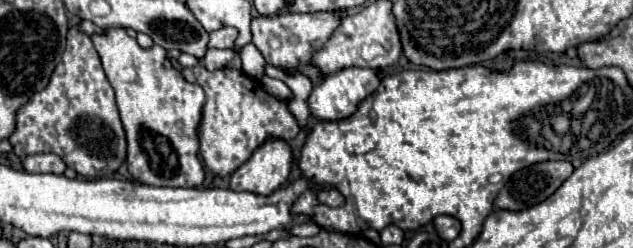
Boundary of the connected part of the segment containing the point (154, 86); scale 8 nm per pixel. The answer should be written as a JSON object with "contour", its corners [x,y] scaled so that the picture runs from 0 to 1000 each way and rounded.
{"contour":[[[167,113],[161,137],[142,145],[148,194],[155,202],[164,290],[183,371],[183,411],[190,444],[190,476],[202,556],[202,694],[221,742],[237,750],[272,750],[291,758],[303,750],[313,758],[322,734],[322,669],[313,645],[313,500],[316,500],[316,444],[322,427],[322,363],[310,339],[297,339],[284,315],[284,290],[259,274],[262,202],[256,185],[240,185],[227,202],[218,185],[215,153],[205,153],[196,113]]]}

